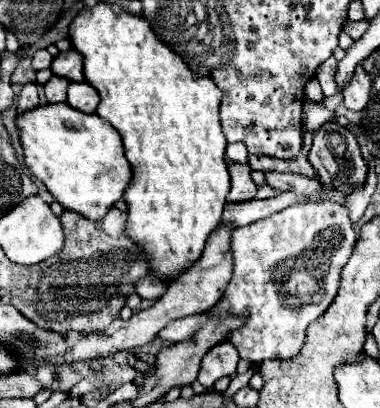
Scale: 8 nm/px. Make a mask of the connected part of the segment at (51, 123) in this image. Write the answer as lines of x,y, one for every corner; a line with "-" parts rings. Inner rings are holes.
46,103
16,117
24,163
68,211
102,219
132,179
120,133
102,117
76,111
68,103

